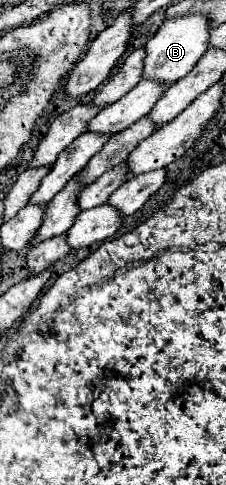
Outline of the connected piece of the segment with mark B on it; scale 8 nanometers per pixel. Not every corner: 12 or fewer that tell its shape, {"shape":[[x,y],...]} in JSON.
{"shape":[[174,17],[144,45],[142,79],[172,85],[208,51],[204,17]]}

